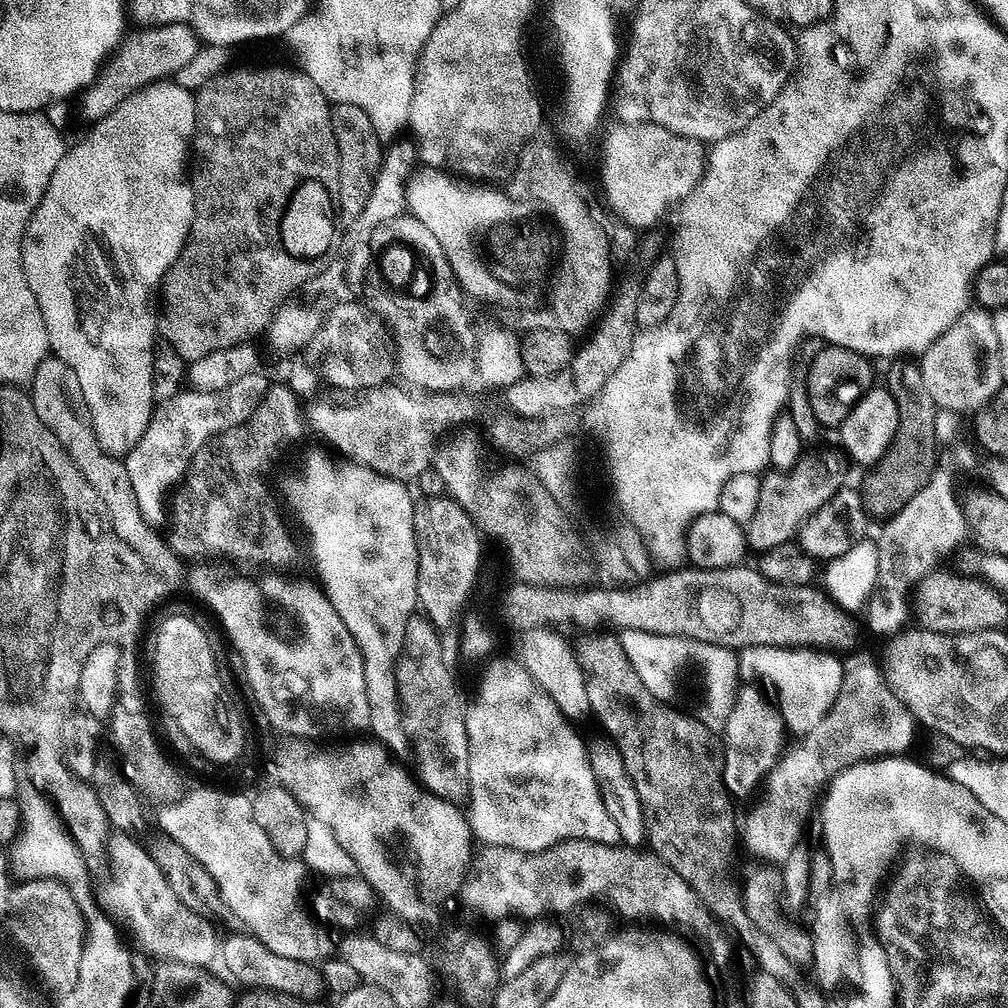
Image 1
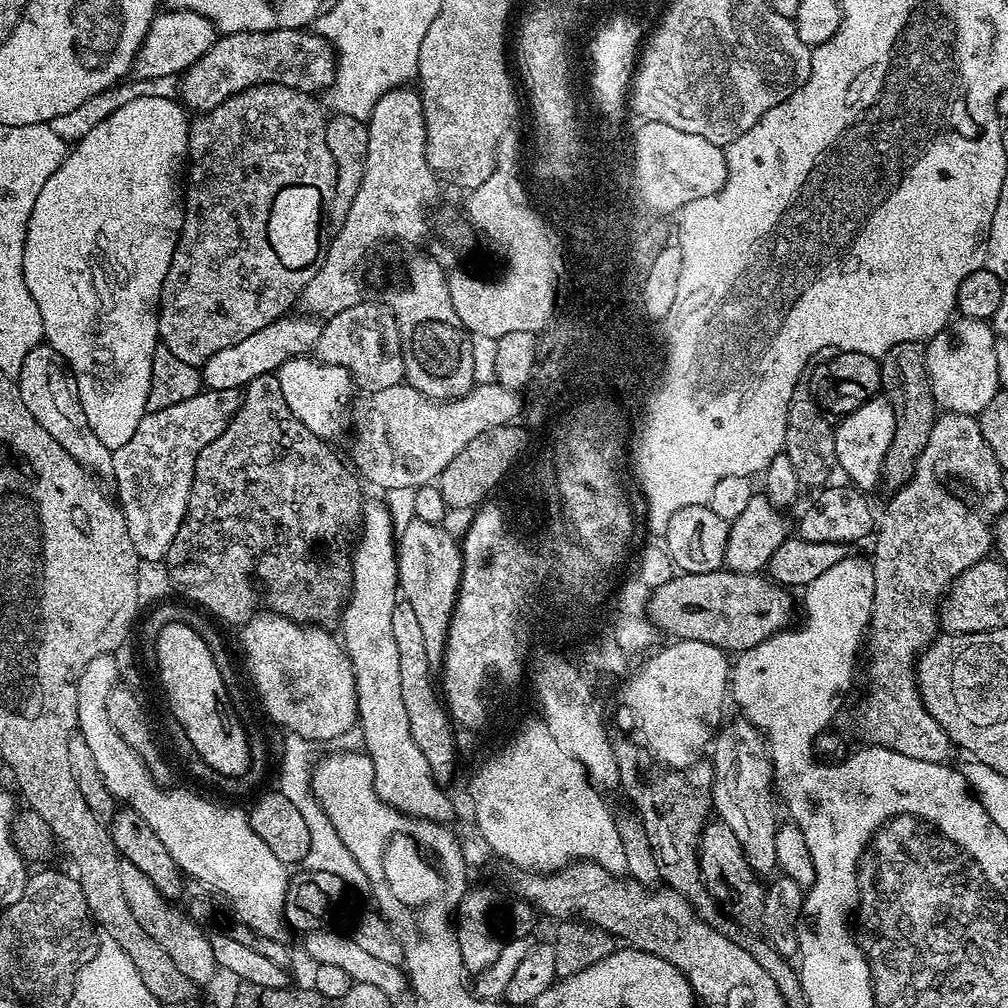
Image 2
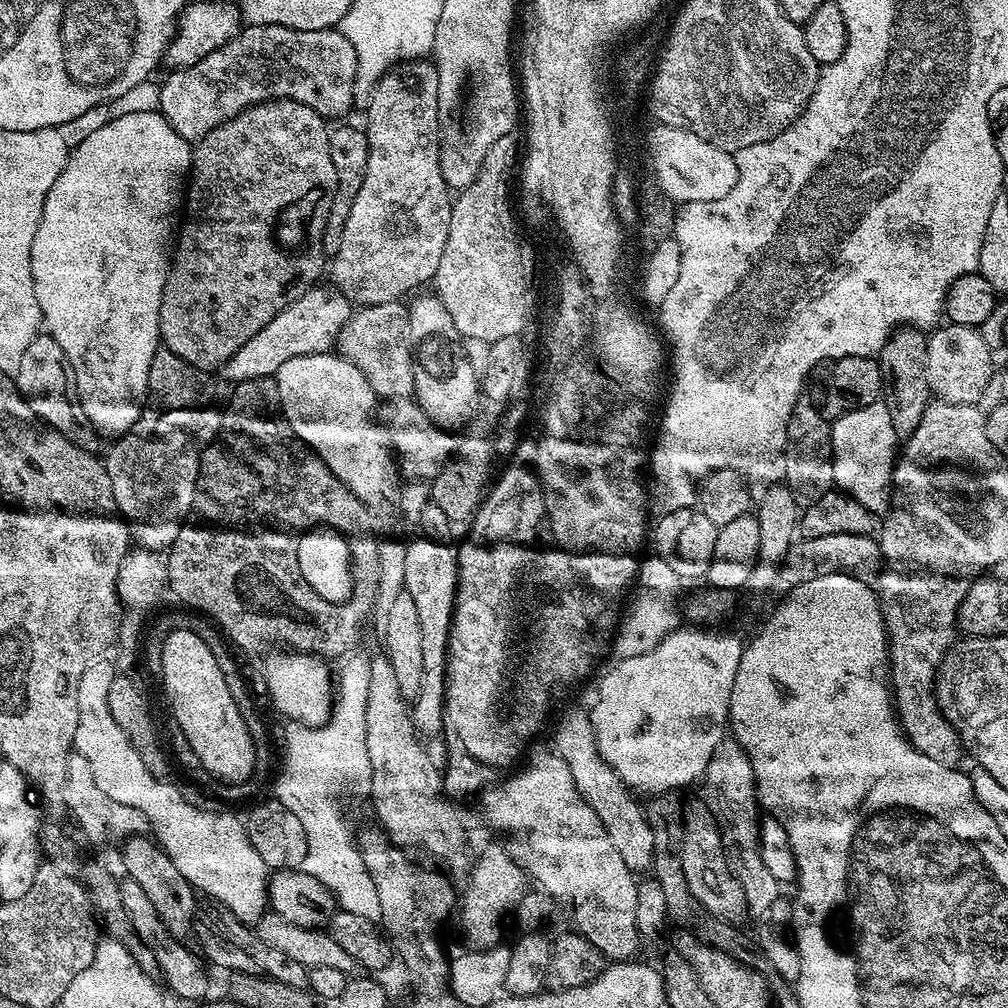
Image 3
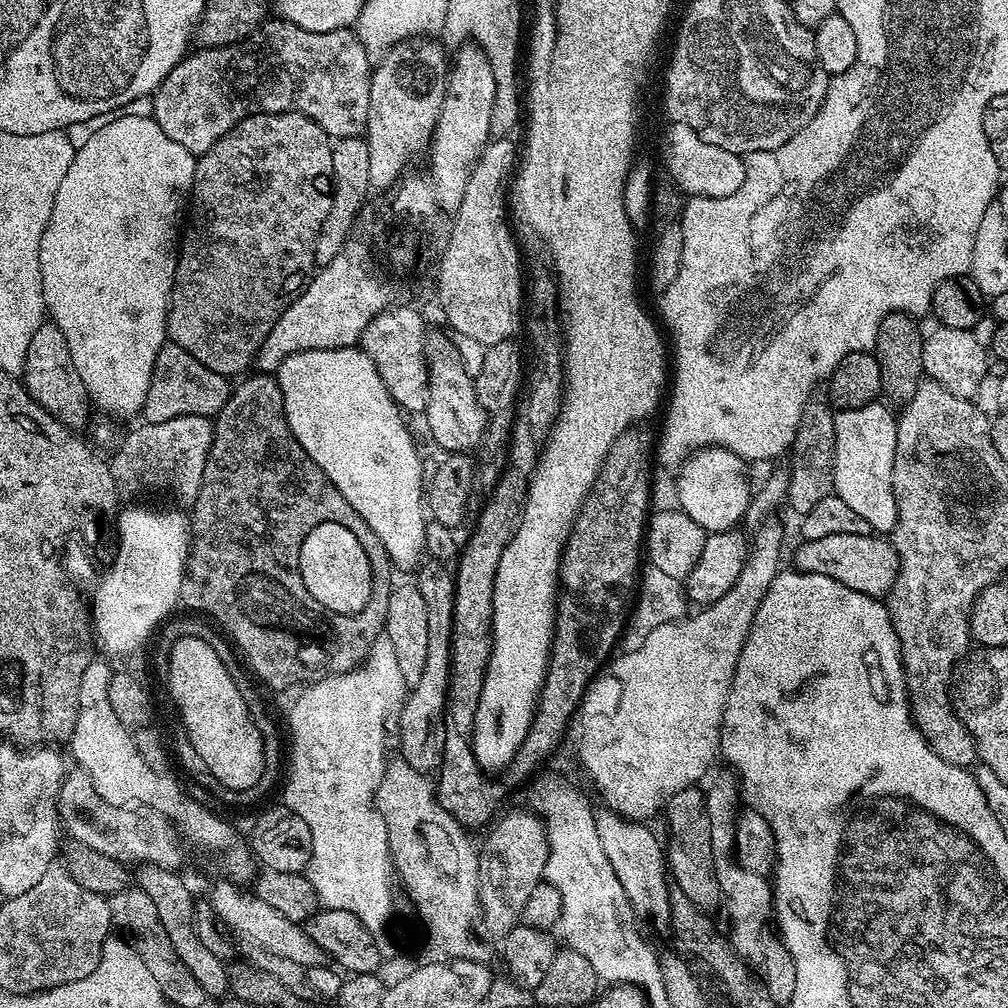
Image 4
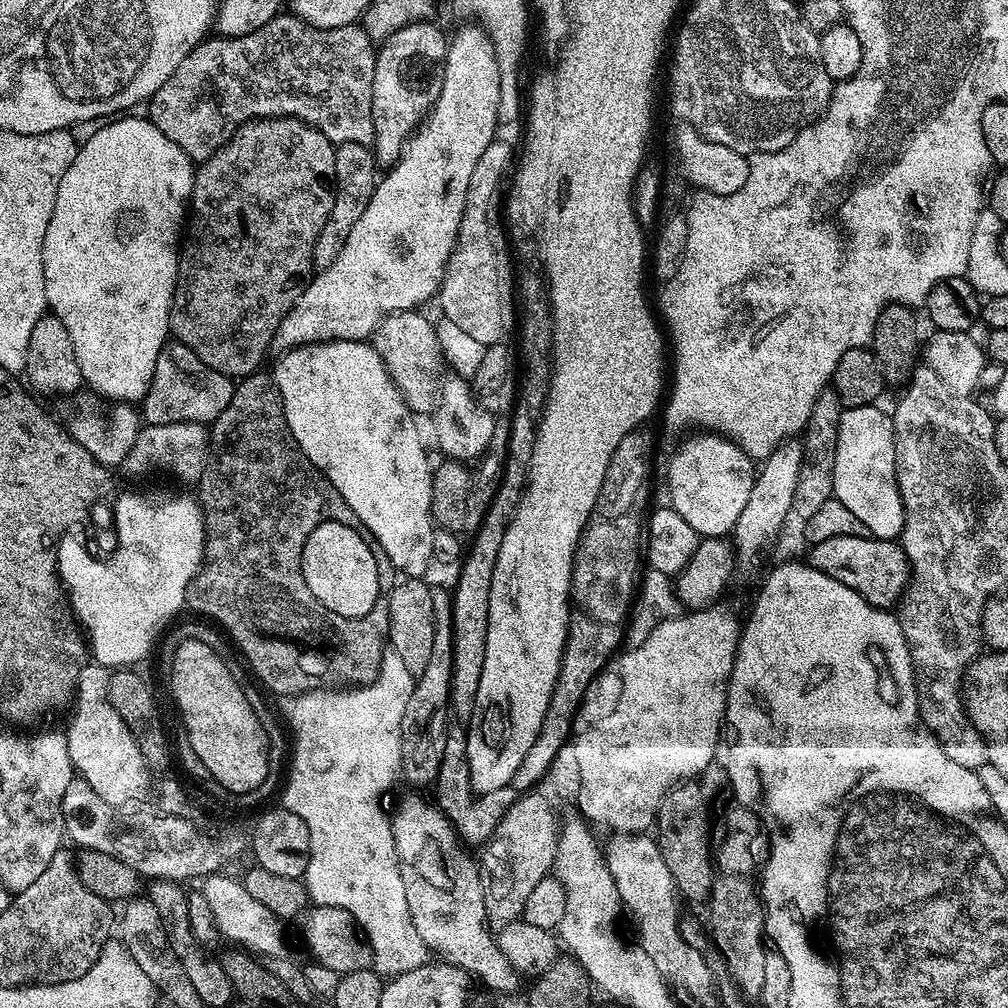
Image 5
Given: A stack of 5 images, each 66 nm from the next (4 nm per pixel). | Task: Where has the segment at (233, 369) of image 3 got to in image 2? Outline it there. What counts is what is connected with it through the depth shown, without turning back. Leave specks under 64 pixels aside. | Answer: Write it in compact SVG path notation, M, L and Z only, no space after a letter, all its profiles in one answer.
M289 314L270 322L270 326L262 326L262 330L250 334L250 338L242 338L235 346L226 346L226 350L218 350L202 365L202 384L205 389L218 390L243 389L254 378L262 378L262 374L275 374L287 362L297 356L308 356L315 349L322 324L319 319L307 314Z

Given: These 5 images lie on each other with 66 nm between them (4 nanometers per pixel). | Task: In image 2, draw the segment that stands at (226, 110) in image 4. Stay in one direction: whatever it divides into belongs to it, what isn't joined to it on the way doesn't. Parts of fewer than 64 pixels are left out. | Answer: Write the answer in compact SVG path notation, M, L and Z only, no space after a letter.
M283 28L261 32L229 32L221 35L216 44L202 54L202 58L198 58L198 62L194 62L194 66L183 73L179 81L179 99L185 109L203 114L226 102L226 98L259 84L281 84L294 90L320 94L332 87L335 77L336 49L327 40L317 36L315 31Z

